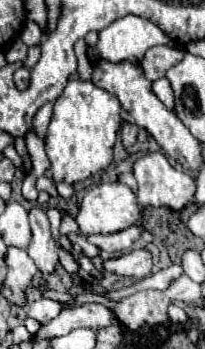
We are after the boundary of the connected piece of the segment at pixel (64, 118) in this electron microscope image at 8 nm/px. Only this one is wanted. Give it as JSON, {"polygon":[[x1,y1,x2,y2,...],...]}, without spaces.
{"polygon":[[68,81,62,97,54,103,54,115,46,133,46,153,52,161,54,181,78,183,92,177,112,161,112,147,120,129,120,101,92,81]]}

